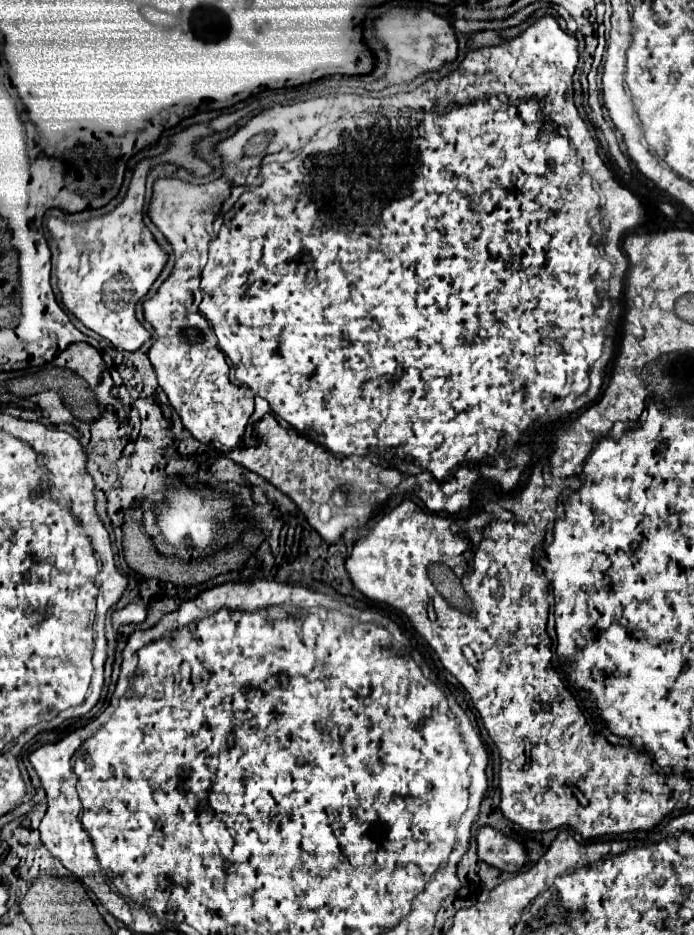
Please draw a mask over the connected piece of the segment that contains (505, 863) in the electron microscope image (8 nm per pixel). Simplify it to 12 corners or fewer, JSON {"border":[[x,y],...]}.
{"border":[[489,826],[477,830],[477,854],[505,872],[527,860],[517,840]]}

